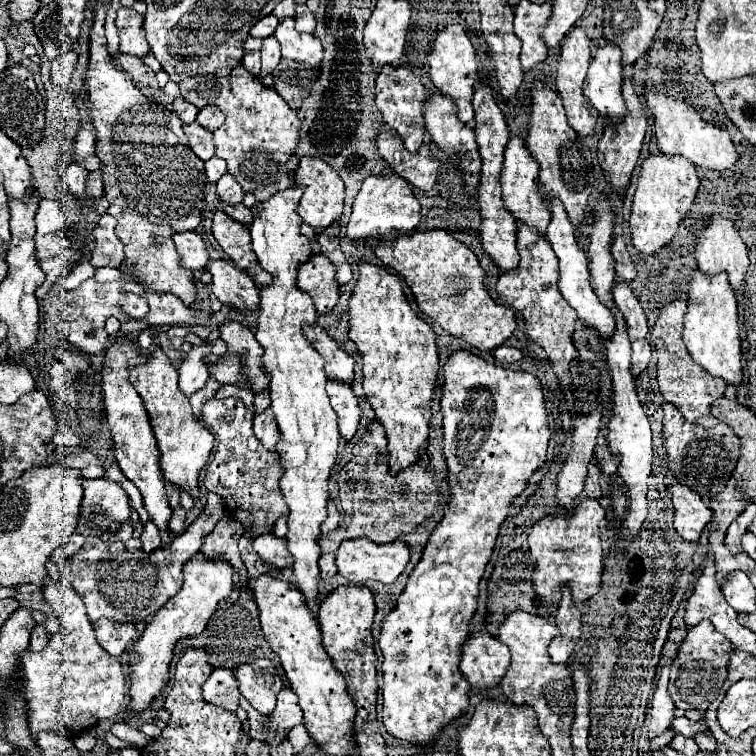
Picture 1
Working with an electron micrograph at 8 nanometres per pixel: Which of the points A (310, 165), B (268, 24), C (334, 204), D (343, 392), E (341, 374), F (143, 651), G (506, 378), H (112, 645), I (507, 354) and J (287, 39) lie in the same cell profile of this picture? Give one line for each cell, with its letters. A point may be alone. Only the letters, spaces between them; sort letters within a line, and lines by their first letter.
A C
B
D
E
F
G
H
I
J

